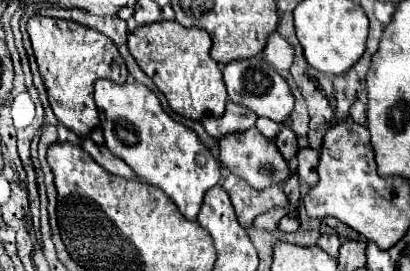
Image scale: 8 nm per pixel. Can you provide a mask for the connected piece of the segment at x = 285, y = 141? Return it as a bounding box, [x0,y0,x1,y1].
[273,125,299,161]

